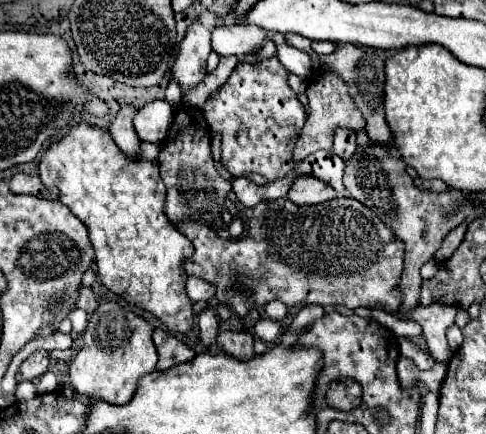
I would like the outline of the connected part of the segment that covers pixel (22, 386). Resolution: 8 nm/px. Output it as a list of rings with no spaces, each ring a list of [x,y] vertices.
[[[21,381],[17,385],[17,401],[29,401],[37,395],[37,387],[31,381]]]

